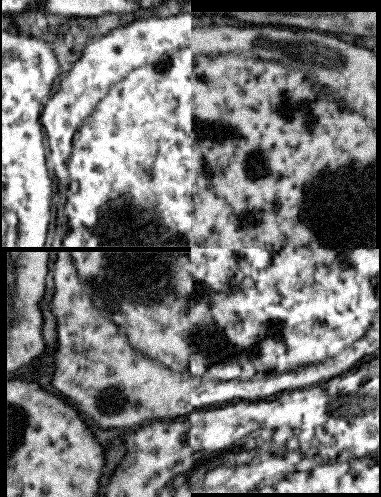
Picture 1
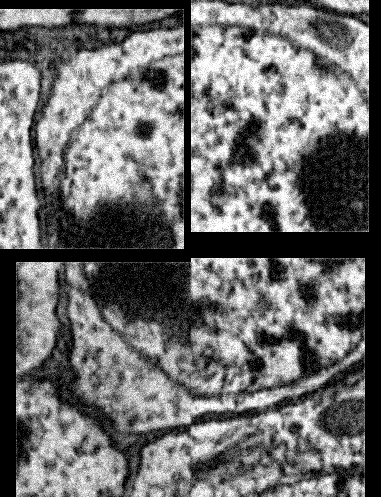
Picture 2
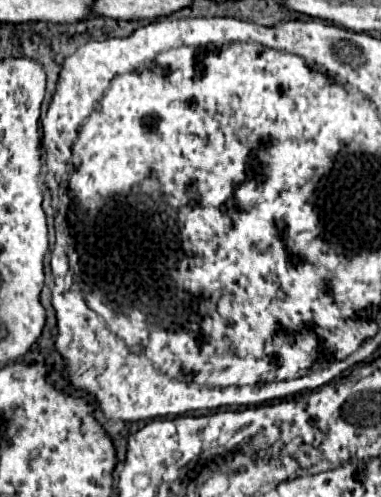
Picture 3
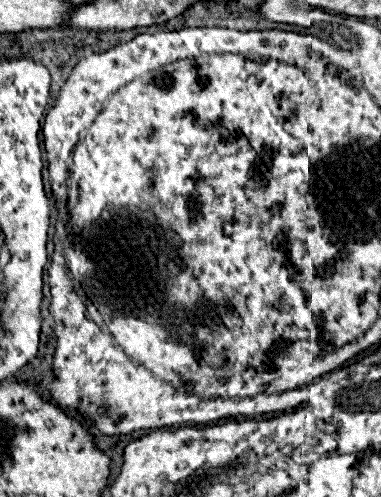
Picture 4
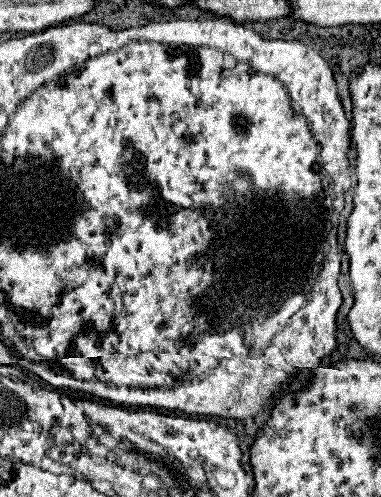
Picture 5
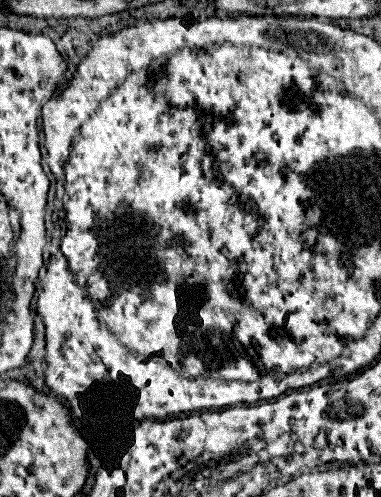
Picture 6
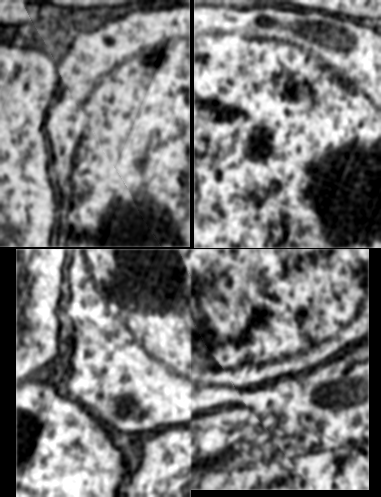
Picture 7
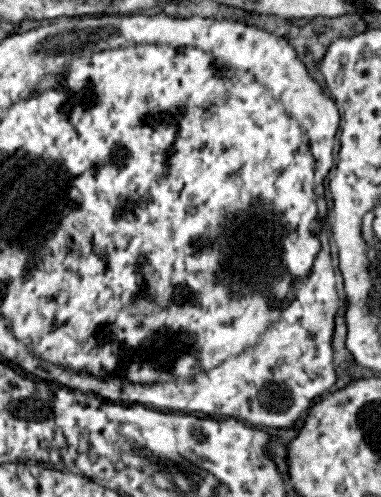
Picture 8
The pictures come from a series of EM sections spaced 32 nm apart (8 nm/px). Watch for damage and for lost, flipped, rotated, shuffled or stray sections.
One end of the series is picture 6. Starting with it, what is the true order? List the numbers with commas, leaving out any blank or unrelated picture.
6, 8, 1, 7, 4, 2, 3, 5

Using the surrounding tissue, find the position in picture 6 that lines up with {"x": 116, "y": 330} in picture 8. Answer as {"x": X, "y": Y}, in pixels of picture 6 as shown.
{"x": 264, "y": 330}

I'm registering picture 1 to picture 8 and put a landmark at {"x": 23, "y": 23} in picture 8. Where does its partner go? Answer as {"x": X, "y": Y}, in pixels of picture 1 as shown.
{"x": 351, "y": 34}

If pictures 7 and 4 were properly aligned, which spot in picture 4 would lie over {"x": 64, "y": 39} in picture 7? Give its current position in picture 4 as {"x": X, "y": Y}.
{"x": 71, "y": 61}

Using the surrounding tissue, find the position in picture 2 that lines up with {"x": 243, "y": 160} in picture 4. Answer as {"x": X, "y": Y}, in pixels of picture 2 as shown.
{"x": 230, "y": 131}

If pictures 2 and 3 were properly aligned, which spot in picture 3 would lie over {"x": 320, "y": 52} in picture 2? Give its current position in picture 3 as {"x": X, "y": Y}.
{"x": 333, "y": 69}

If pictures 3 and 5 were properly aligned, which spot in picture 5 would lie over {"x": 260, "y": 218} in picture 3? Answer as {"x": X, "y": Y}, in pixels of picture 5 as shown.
{"x": 131, "y": 219}

